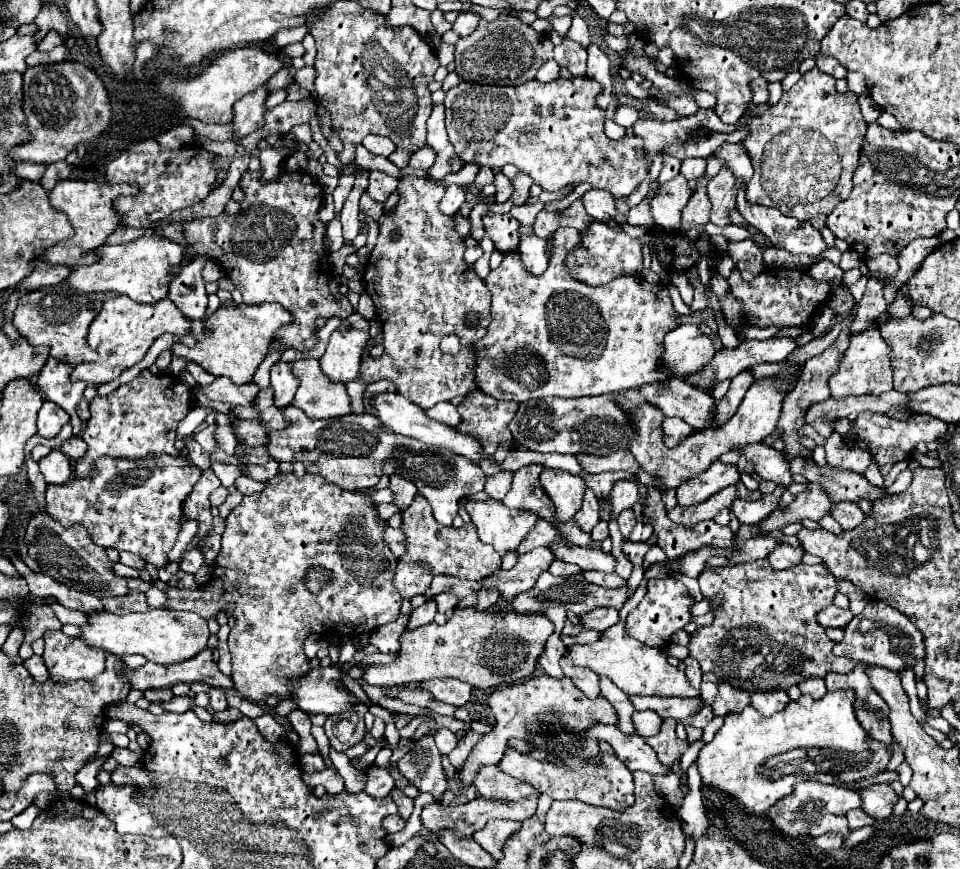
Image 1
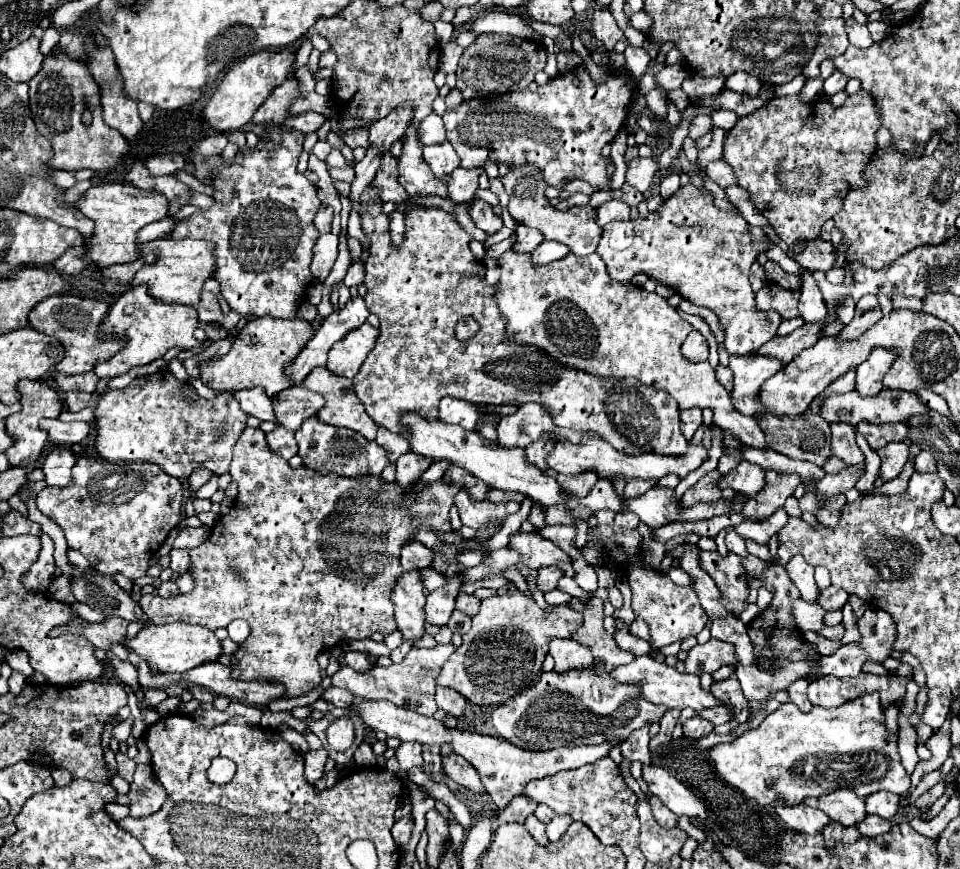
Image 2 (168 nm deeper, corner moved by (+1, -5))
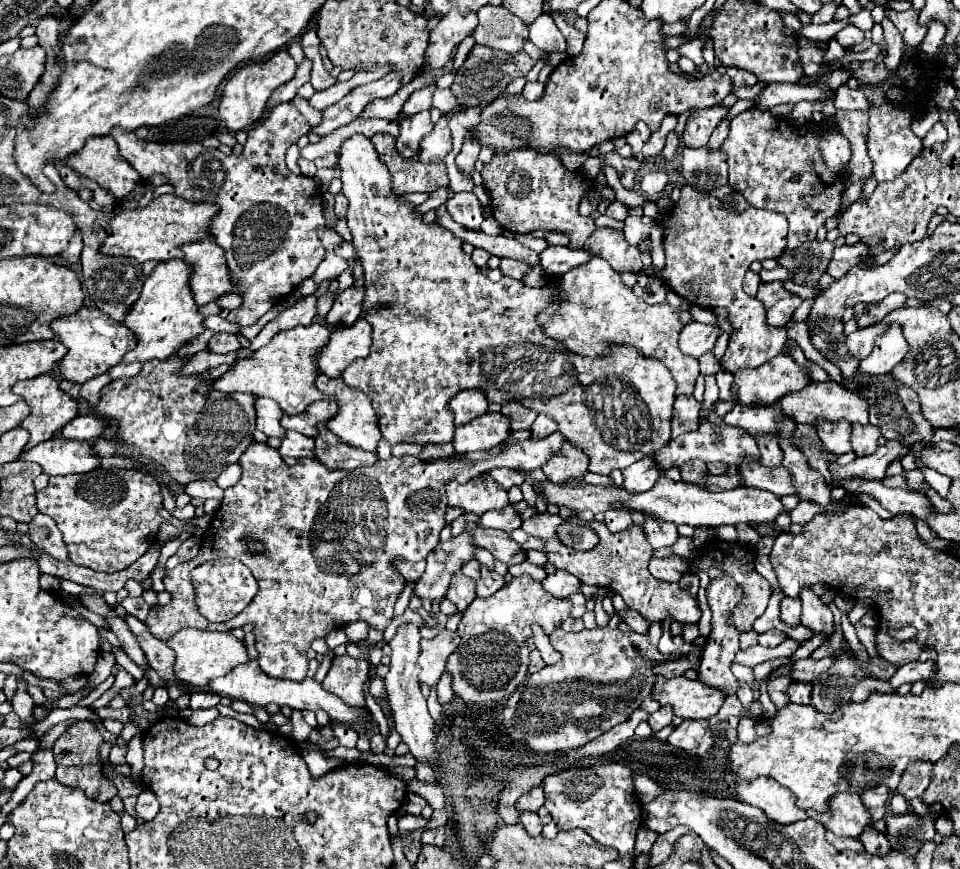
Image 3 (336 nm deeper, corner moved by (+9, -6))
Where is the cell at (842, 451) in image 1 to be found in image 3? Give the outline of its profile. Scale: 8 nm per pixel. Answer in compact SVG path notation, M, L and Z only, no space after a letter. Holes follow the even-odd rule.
M816 420L816 430L824 448L830 454L840 456L850 452L850 424L846 420L838 420L838 422Z

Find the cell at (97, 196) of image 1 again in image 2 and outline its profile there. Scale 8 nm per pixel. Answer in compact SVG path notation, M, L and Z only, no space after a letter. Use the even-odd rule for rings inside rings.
M106 183L106 185L94 185L90 187L78 201L76 209L94 221L94 233L86 241L86 253L84 259L88 265L94 265L96 269L104 269L116 263L128 263L138 257L136 249L136 233L140 227L164 219L168 211L168 201L164 195L144 191L126 183Z

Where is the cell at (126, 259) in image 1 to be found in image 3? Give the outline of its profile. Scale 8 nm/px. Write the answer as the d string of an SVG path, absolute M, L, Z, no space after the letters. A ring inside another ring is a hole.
M206 238L194 244L184 244L184 260L194 268L190 288L198 306L216 302L220 296L240 290L234 286L230 268L224 258L224 250L214 238Z

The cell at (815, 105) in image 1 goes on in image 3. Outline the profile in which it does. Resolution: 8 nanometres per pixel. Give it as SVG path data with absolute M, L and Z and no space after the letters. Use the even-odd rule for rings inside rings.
M750 110L732 118L730 136L720 146L726 154L730 168L730 186L740 192L748 204L756 208L770 208L774 212L786 214L790 222L790 242L788 248L796 248L802 242L814 240L820 226L826 224L830 216L840 206L844 190L860 178L872 174L872 160L868 156L868 112L862 110L838 110L836 114L838 130L852 144L852 160L842 174L832 174L818 152L818 136L822 126L810 122L810 130L802 134L800 126L784 118L776 118L770 112ZM816 124L816 126L814 126ZM826 176L834 178L826 184ZM814 182L814 184L812 184Z

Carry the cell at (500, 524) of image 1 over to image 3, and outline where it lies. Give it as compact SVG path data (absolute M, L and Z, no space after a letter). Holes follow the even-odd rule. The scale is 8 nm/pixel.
M478 476L468 484L448 482L446 496L450 506L462 506L466 512L482 516L488 510L508 506L508 494L490 476Z

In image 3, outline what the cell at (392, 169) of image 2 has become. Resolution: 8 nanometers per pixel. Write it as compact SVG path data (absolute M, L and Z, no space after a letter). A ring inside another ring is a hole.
M376 134L372 142L380 154L380 160L390 170L396 194L432 192L440 186L448 186L448 174L444 162L424 164L418 154L412 158L400 156L396 152L396 138L390 134Z

